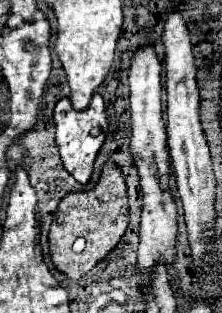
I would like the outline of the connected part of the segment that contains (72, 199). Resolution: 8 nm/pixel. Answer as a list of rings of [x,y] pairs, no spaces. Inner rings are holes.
[[[109,162],[105,164],[99,182],[93,190],[87,192],[69,192],[61,198],[55,218],[49,232],[49,252],[51,262],[55,268],[63,274],[67,274],[73,280],[79,280],[83,274],[87,274],[99,260],[103,260],[121,240],[129,224],[129,206],[127,206],[127,188],[125,178],[117,164]],[[83,236],[87,240],[87,246],[81,254],[75,254],[71,250],[71,244],[75,238]]]

